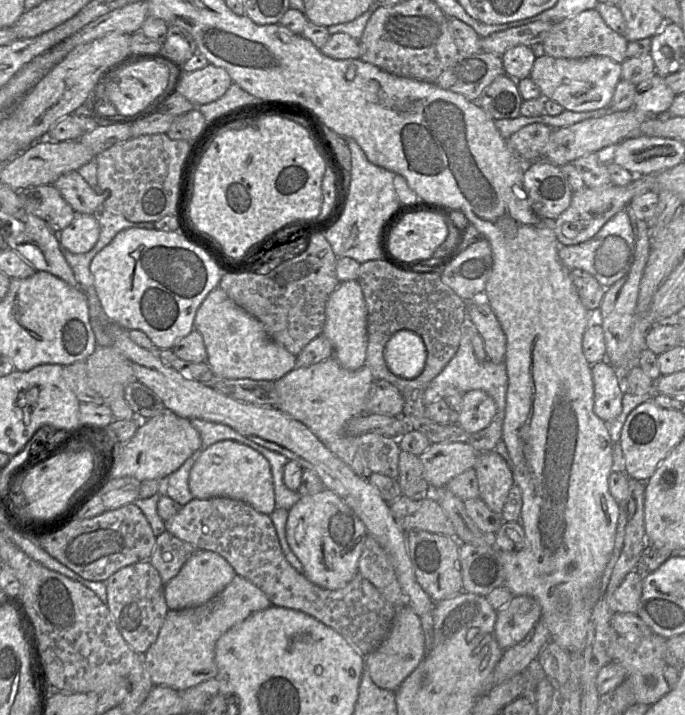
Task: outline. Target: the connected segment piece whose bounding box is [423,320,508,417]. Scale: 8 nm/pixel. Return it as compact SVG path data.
M468 320L462 324L462 335L458 350L446 367L429 383L423 395L423 402L428 405L437 399L443 398L447 395L447 391L466 393L470 390L482 390L495 401L498 417L501 417L505 410L508 388L506 366L504 363L495 363L489 359L479 361L475 357L471 343L473 327L474 325Z

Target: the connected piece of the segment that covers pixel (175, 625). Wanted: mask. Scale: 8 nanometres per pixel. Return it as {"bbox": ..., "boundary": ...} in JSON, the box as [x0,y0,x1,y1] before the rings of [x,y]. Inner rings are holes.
{"bbox":[144,574,272,690],"boundary":[[[236,574],[232,581],[208,602],[181,610],[169,610],[156,641],[144,654],[144,665],[154,686],[186,690],[215,678],[217,640],[230,628],[254,612],[272,605],[266,594],[246,578]]]}

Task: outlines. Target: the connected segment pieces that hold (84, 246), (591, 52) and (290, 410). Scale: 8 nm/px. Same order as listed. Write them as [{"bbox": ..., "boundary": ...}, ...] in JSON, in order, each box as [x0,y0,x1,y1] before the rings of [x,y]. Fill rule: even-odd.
[{"bbox":[58,213,100,254],"boundary":[[[75,213],[73,221],[58,234],[58,242],[72,254],[89,252],[99,238],[100,228],[94,215]]]},{"bbox":[542,9,627,64],"boundary":[[[597,9],[586,10],[572,18],[555,22],[542,45],[545,54],[555,58],[579,59],[589,56],[608,56],[620,64],[627,59],[627,39],[612,30]]]},{"bbox":[274,357,374,478],"boundary":[[[330,357],[308,367],[296,367],[274,381],[277,394],[275,407],[306,425],[355,474],[367,478],[369,473],[358,439],[348,435],[345,426],[353,417],[364,414],[365,403],[374,381],[366,365],[351,371],[343,368],[334,357]]]}]

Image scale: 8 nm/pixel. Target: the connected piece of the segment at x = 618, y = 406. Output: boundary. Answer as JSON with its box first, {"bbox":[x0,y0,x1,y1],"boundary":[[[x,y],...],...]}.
{"bbox":[591,360,625,422],"boundary":[[[606,360],[591,366],[594,385],[594,412],[604,422],[613,421],[622,412],[625,393],[623,378]]]}

